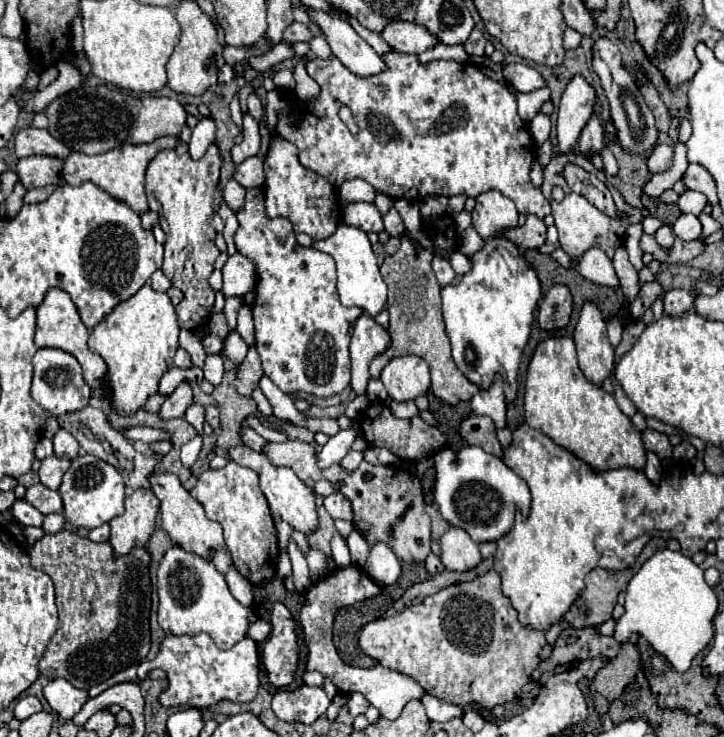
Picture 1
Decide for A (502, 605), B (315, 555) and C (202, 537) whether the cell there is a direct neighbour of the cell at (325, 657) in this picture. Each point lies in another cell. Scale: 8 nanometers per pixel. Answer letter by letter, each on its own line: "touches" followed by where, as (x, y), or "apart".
A: touches (400, 672)
B: touches (320, 579)
C: apart

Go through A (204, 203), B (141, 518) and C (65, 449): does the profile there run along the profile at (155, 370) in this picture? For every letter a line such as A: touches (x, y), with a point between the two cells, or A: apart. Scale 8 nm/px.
A: touches (176, 317)
B: apart
C: apart

